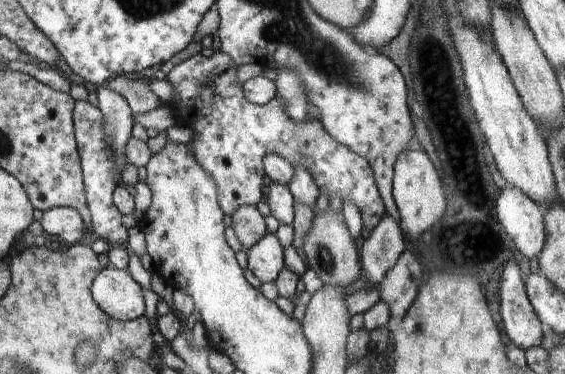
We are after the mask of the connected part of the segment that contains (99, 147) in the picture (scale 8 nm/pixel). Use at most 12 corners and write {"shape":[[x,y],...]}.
{"shape":[[75,101],[72,116],[91,233],[119,242],[128,271],[151,272],[129,247],[115,203],[117,162],[100,108]]}

